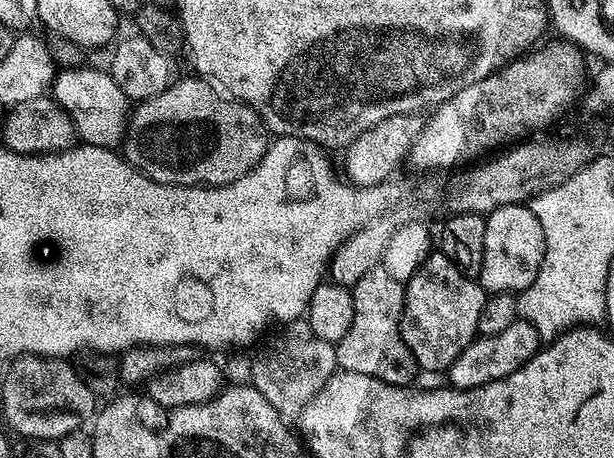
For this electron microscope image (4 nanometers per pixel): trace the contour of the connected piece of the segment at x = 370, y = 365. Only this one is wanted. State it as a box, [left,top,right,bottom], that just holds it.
[335,264,418,387]

